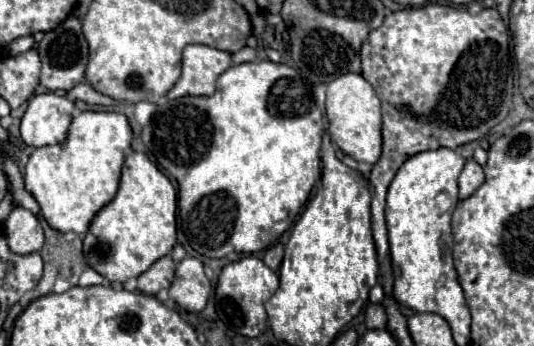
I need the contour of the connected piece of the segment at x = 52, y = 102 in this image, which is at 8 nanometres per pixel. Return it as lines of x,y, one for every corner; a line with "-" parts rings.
35,95
21,119
21,139
31,147
63,143
67,139
73,113
75,103
65,95

